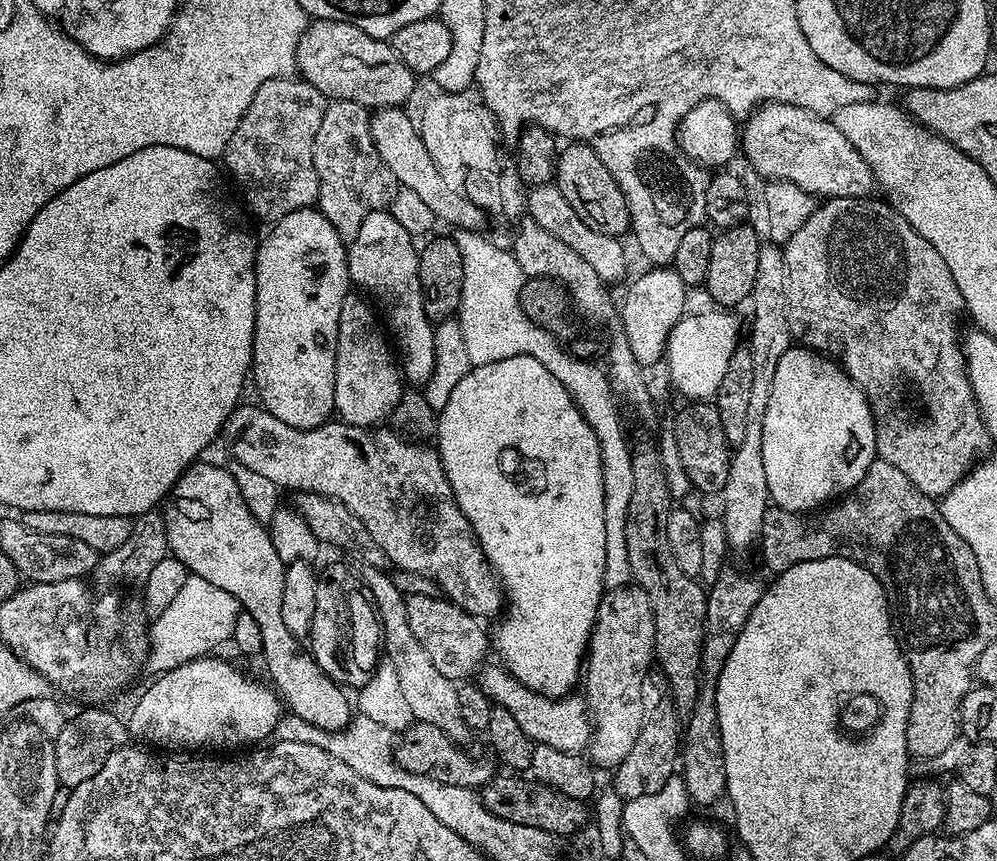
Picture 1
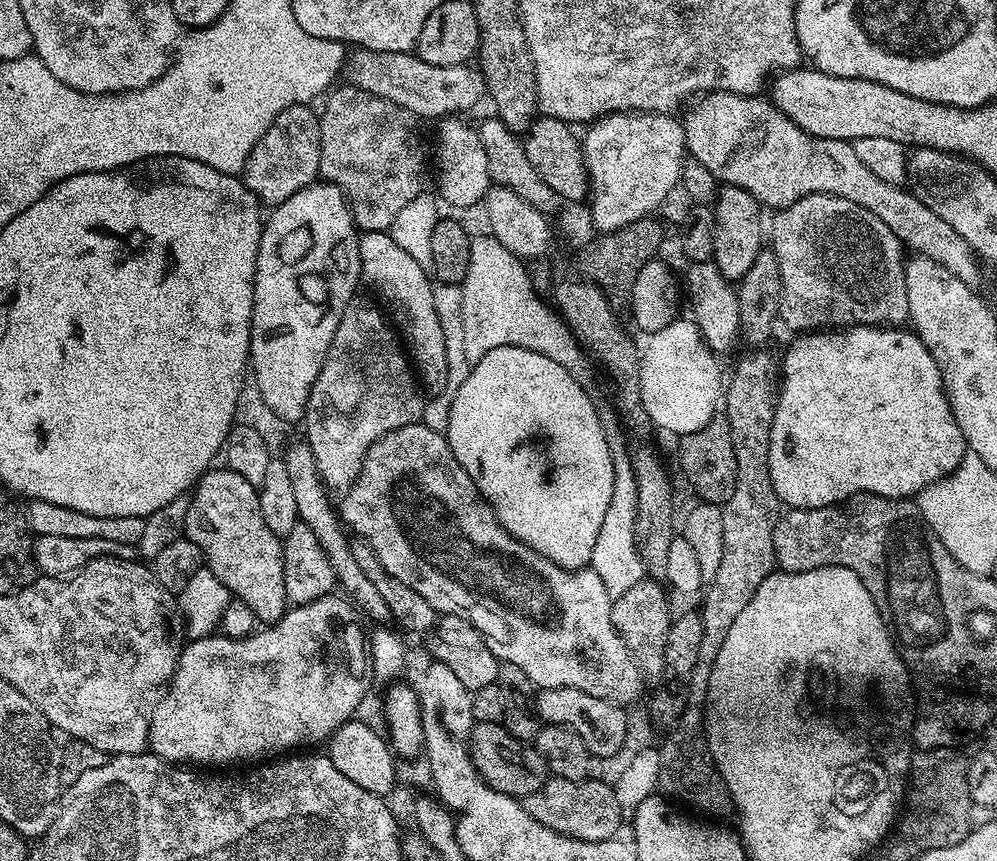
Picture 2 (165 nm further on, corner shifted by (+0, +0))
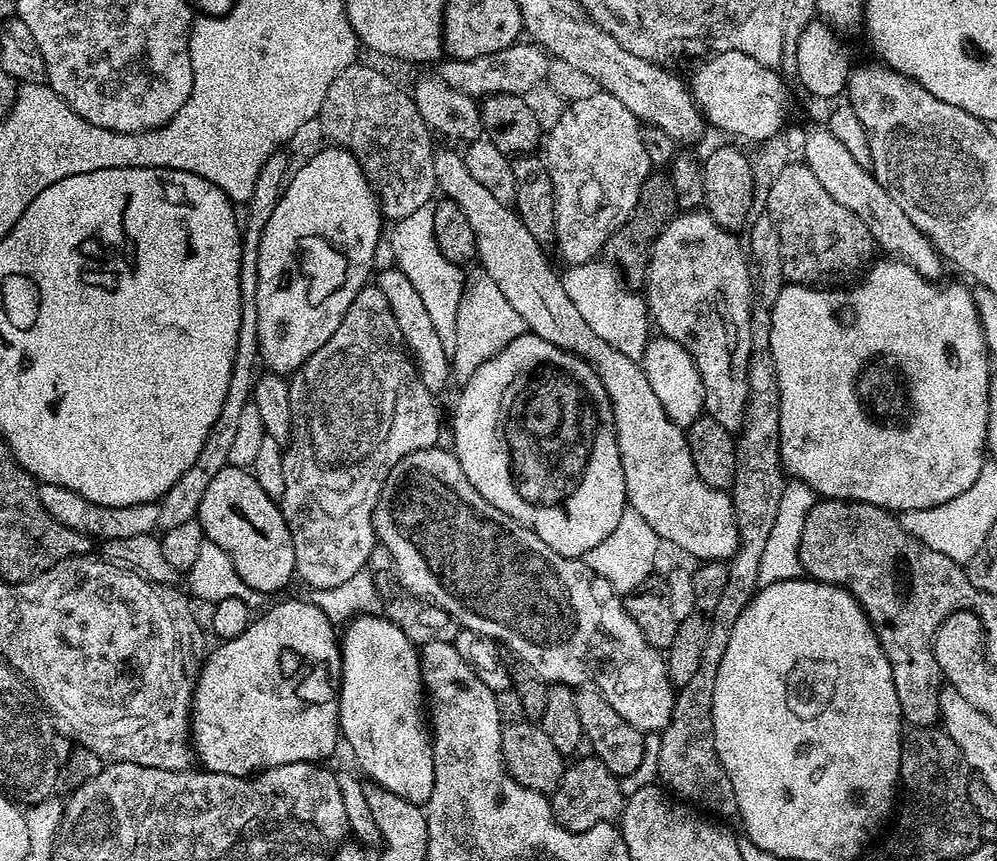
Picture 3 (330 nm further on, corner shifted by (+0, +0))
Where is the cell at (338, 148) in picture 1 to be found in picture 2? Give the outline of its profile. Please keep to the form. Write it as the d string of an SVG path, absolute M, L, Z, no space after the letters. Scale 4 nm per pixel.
M345 83L344 88L340 87L333 87L327 93L326 99L323 101L323 103L325 102L324 113L321 111L318 116L320 121L320 176L327 183L338 185L344 192L344 197L348 199L348 209L352 212L352 221L361 233L388 232L392 227L394 217L406 207L406 202L410 202L410 198L414 198L422 191L423 184L420 183L424 180L424 148L420 145L420 132L416 129L418 120L402 106L394 106L394 102L386 102L386 98L378 98L366 90L354 87L353 84Z

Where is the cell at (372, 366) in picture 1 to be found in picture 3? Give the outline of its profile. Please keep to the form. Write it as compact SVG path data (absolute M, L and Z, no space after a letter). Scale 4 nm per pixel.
M365 286L356 295L354 302L350 302L350 310L342 318L338 330L330 334L326 346L322 346L306 363L288 380L288 393L290 394L290 414L292 415L292 434L283 449L284 461L282 462L282 482L284 489L279 498L280 509L286 518L286 526L290 526L290 538L294 546L294 562L296 563L296 576L304 579L309 584L309 589L323 589L336 587L342 582L349 581L354 574L365 571L369 567L368 559L372 551L378 548L376 531L372 525L374 506L378 502L378 494L390 474L390 470L406 454L414 454L418 450L437 447L436 439L442 427L440 412L436 409L437 397L422 386L420 376L416 372L415 363L404 346L402 330L398 330L398 322L394 322L394 310L390 310L390 302L386 302L386 294L375 286Z

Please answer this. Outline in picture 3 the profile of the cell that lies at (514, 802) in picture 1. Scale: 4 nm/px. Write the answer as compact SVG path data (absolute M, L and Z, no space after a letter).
M588 754L585 760L580 759L573 759L565 767L558 786L550 793L552 819L568 832L585 832L599 824L619 821L626 803L619 779L604 763L592 754Z

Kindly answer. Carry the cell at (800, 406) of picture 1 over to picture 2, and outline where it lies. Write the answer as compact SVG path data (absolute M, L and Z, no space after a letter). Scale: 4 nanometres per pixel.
M854 324L839 330L817 330L800 334L795 339L796 341L789 346L788 353L784 356L784 381L781 379L778 384L776 413L768 443L770 482L781 505L788 508L821 508L838 504L841 500L859 492L876 493L886 497L912 498L926 485L948 476L959 466L966 451L964 435L954 418L948 396L944 392L944 376L940 372L940 364L932 357L930 350L915 331L904 326Z

